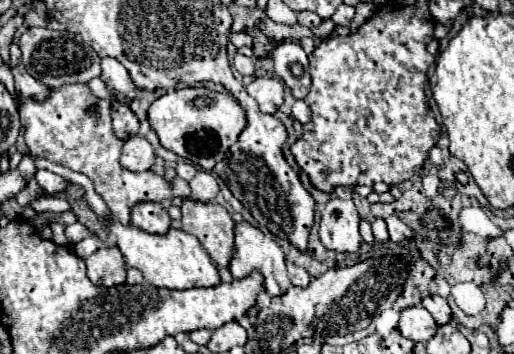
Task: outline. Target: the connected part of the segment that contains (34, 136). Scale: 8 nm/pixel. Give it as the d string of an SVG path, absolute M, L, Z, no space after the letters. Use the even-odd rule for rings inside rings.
M86 84L80 86L62 86L54 88L50 98L44 102L28 102L20 98L20 122L26 128L26 144L32 156L46 158L54 164L62 164L74 172L86 174L92 182L100 198L112 212L112 218L120 224L130 224L130 208L140 202L162 202L172 198L190 198L190 186L182 178L166 180L152 170L146 172L130 172L124 170L118 162L122 140L118 140L112 132L112 118L110 118L110 102L98 100ZM92 106L98 106L98 118L90 114Z

